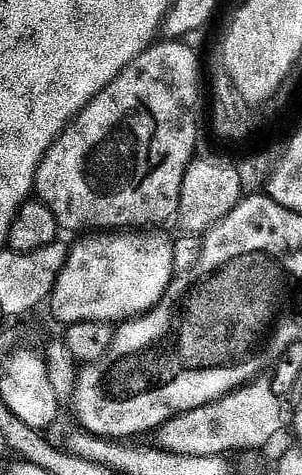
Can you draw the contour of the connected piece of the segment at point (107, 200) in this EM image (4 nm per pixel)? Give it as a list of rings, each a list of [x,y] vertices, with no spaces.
[[[174,38],[167,39],[166,42],[167,44],[155,42],[145,52],[141,52],[96,99],[90,101],[79,116],[71,120],[70,125],[62,131],[61,136],[54,141],[53,146],[49,148],[46,156],[40,162],[34,179],[34,192],[37,199],[46,204],[48,210],[52,212],[59,229],[66,231],[67,228],[70,232],[82,232],[78,234],[86,234],[91,230],[150,230],[155,226],[162,226],[165,220],[173,221],[177,217],[184,174],[188,170],[190,161],[196,156],[194,147],[198,144],[198,107],[202,104],[204,72],[202,76],[198,56],[188,45],[182,44],[186,42],[179,42]]]

